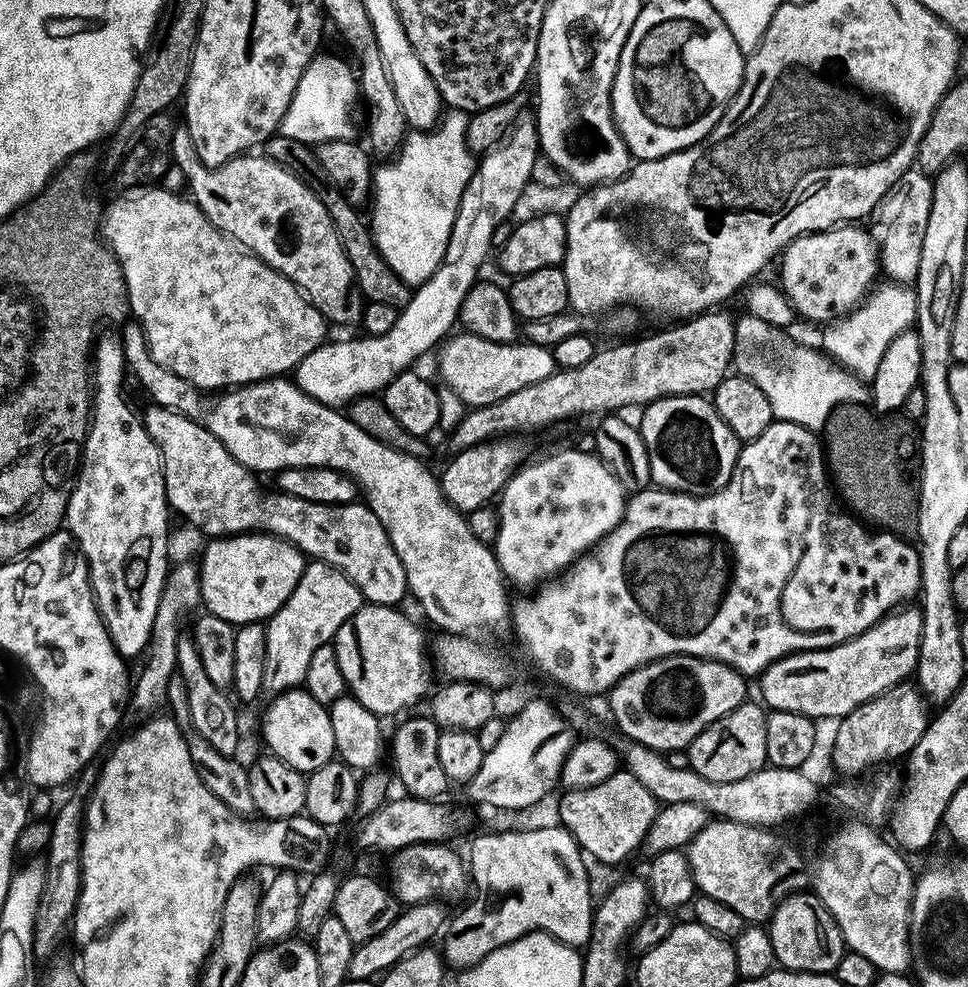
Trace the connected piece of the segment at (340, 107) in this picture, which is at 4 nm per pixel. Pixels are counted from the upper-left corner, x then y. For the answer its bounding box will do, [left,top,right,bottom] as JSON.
[279,52,360,146]

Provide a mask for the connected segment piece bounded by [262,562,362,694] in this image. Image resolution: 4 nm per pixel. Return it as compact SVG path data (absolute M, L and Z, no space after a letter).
M309 563L290 598L286 598L286 602L266 622L266 670L262 674L264 692L279 694L301 687L314 650L323 644L332 644L342 622L361 607L360 589L355 588L343 572L329 564Z

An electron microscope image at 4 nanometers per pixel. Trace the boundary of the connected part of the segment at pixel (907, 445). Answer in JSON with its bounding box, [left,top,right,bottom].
[822,404,921,537]

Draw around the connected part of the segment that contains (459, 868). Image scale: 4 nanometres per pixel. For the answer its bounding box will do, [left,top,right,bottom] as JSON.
[390,842,469,906]

